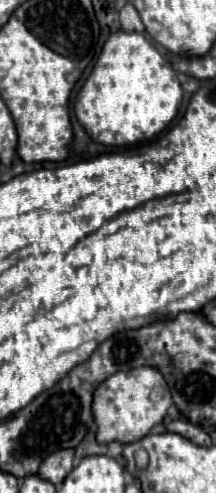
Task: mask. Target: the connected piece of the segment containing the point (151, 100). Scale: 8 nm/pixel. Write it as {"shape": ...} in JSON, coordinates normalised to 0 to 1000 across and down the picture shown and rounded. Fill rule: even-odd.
{"shape":[[[551,61],[495,77],[468,101],[468,114],[449,118],[412,158],[366,183],[347,203],[347,231],[440,288],[495,292],[495,296],[597,296],[597,292],[681,288],[718,280],[819,235],[838,215],[838,195],[847,195],[847,183],[819,162],[819,150],[792,126],[773,122],[773,114],[727,97],[727,89],[690,81],[681,69],[662,65]]]}

